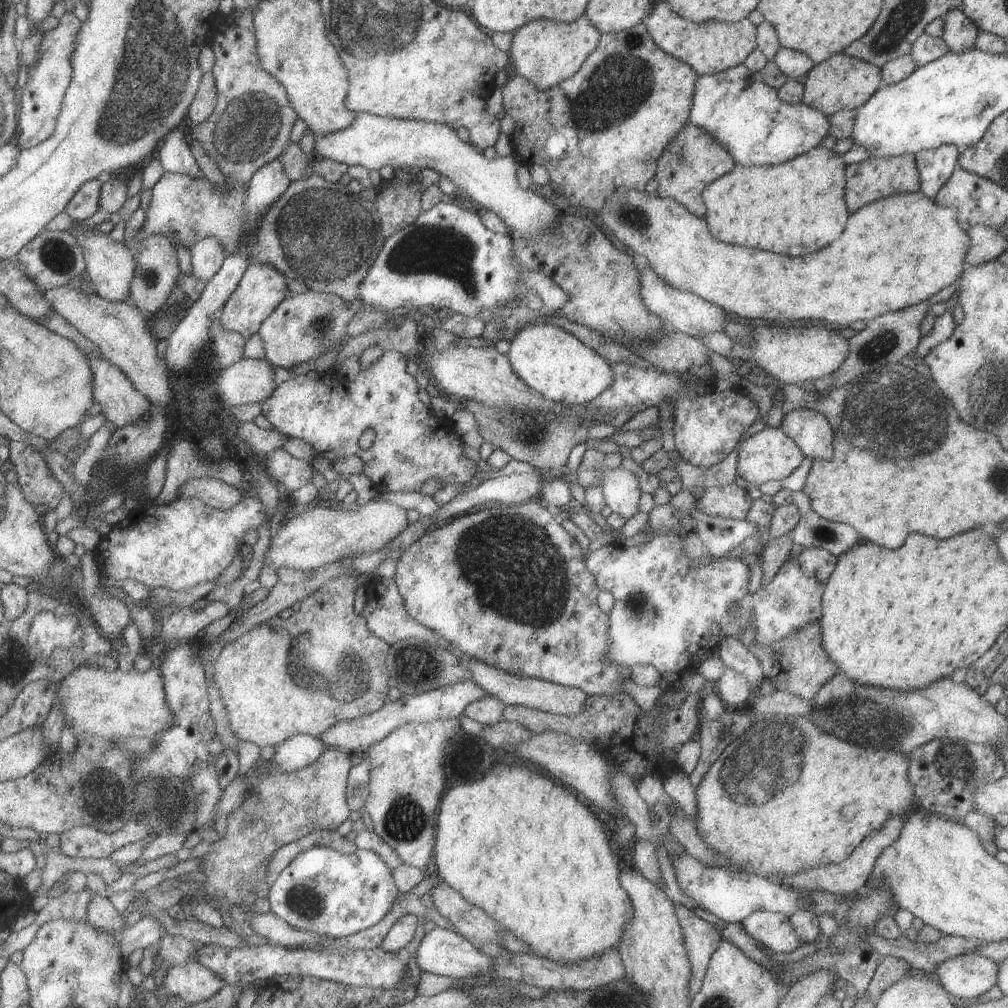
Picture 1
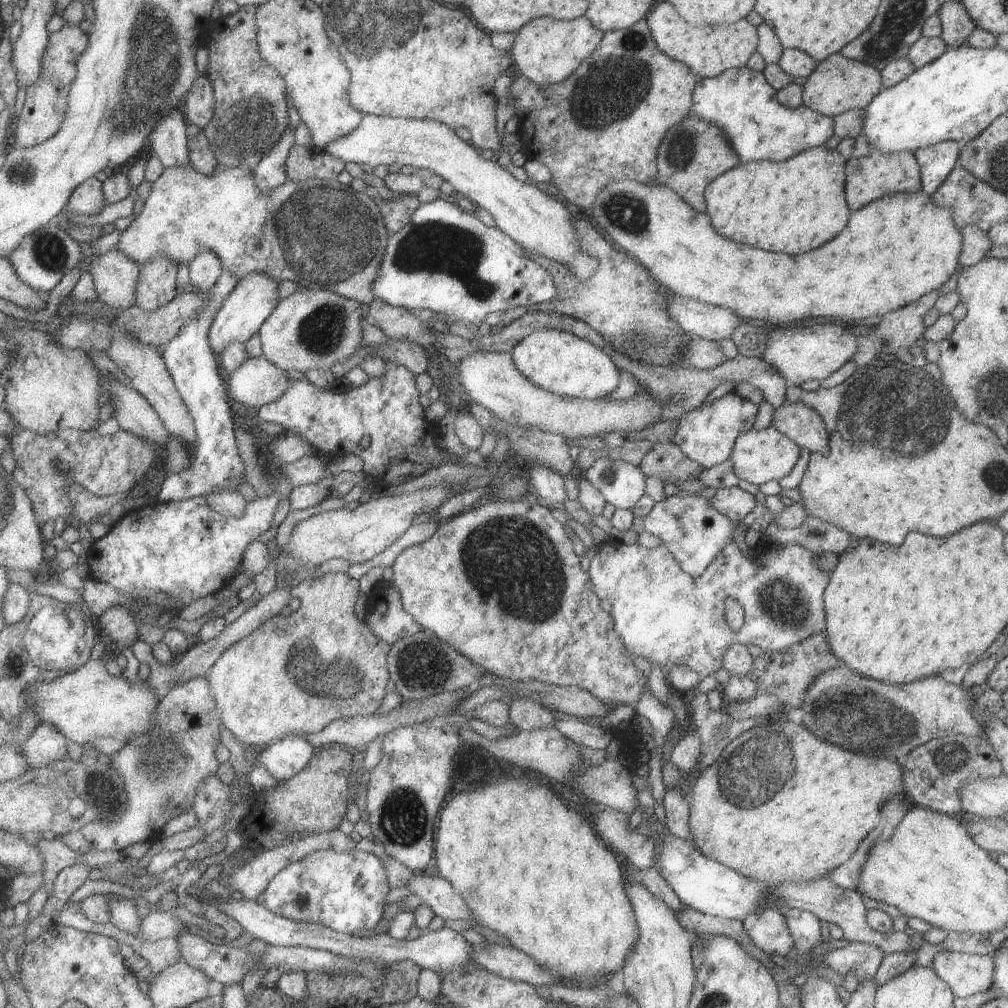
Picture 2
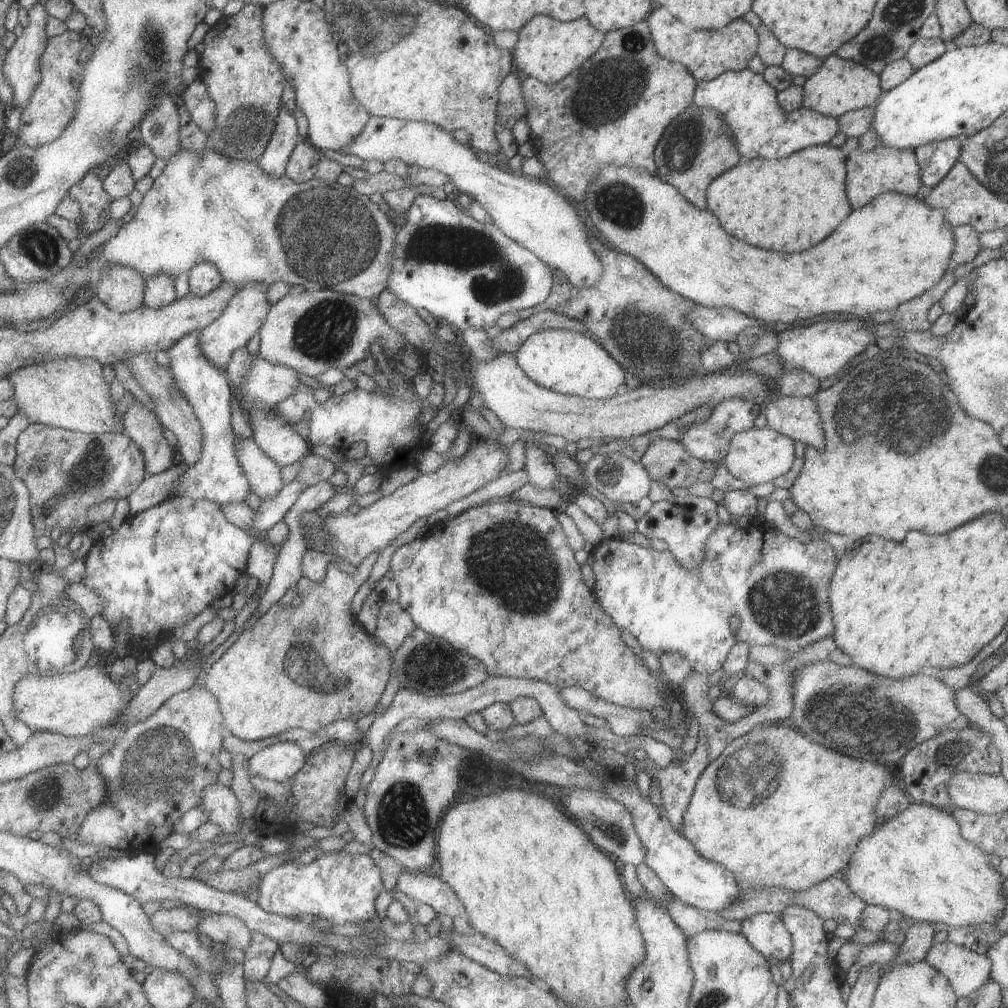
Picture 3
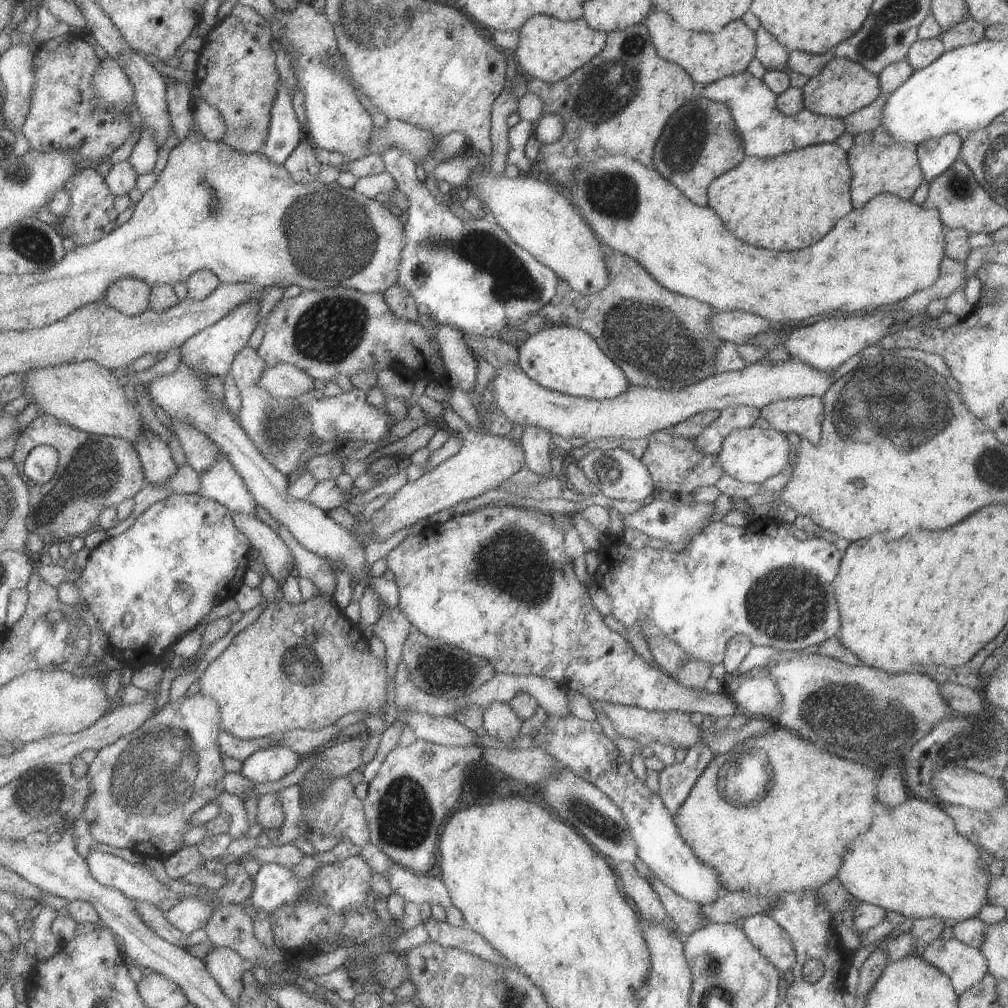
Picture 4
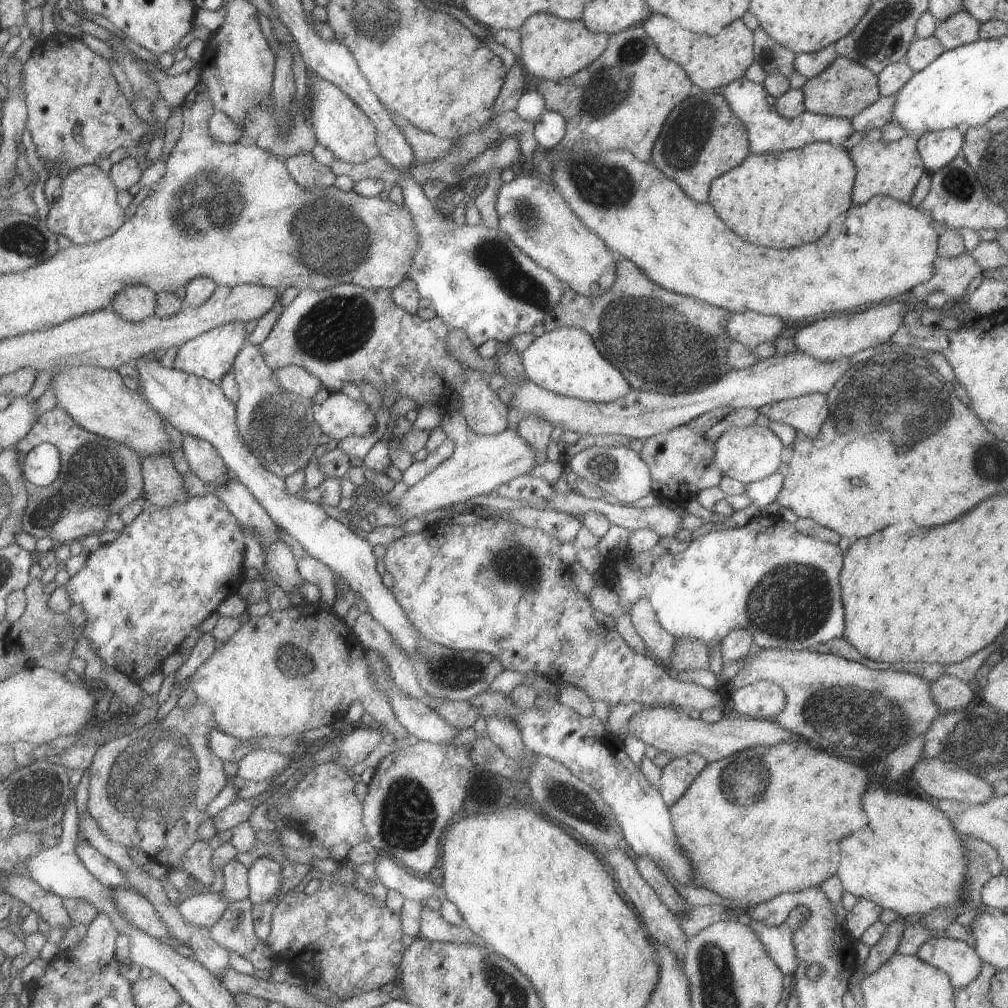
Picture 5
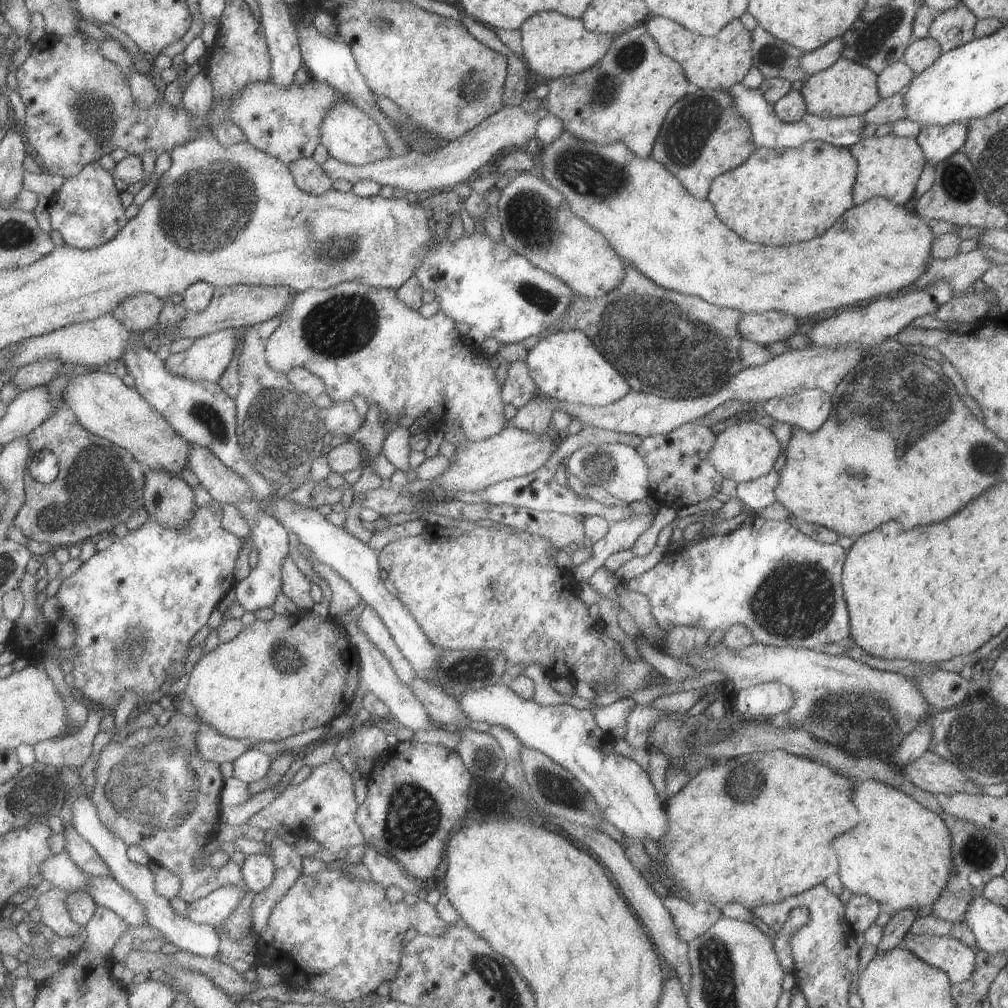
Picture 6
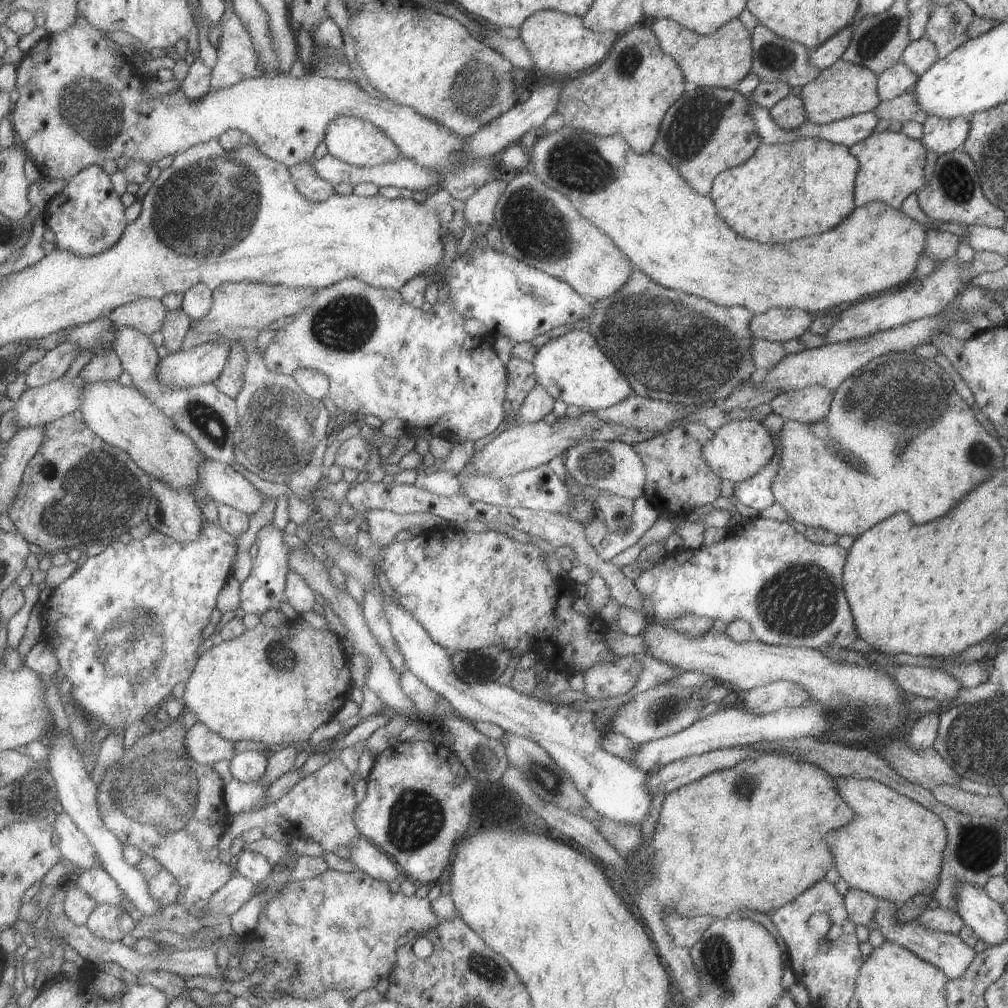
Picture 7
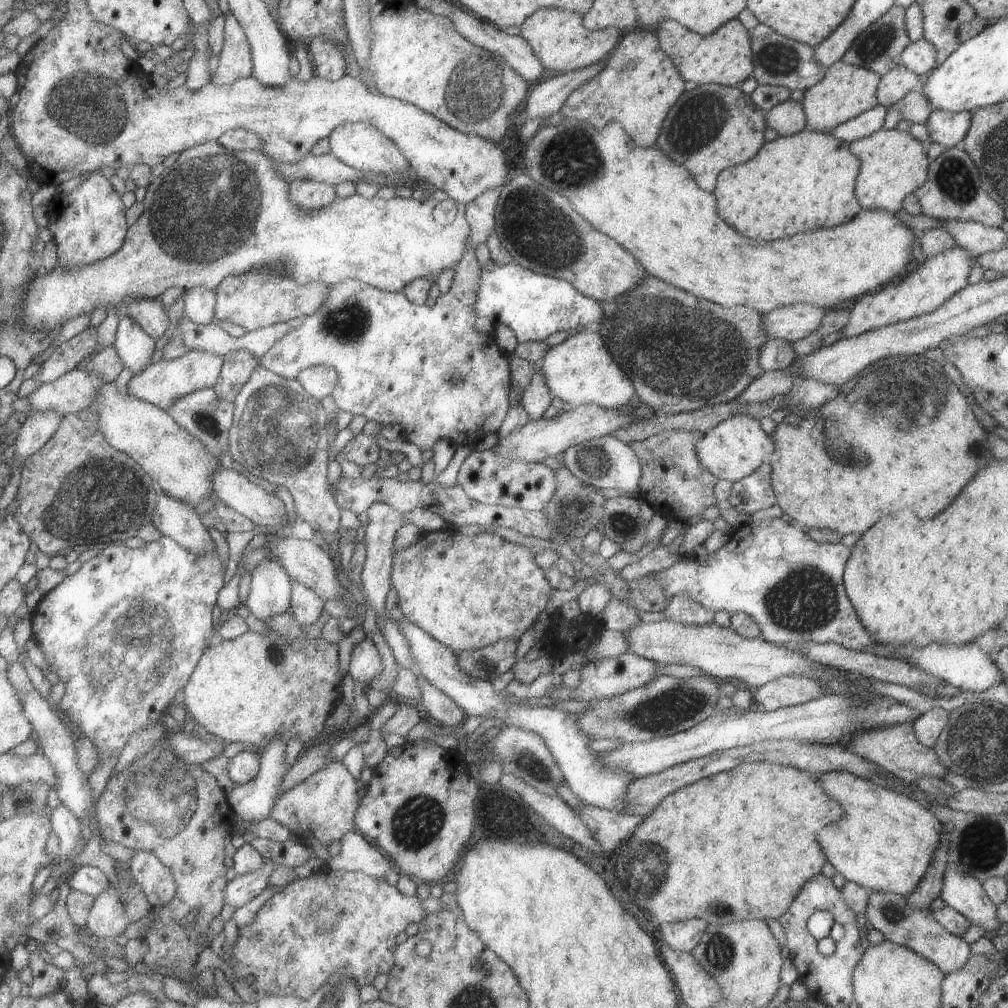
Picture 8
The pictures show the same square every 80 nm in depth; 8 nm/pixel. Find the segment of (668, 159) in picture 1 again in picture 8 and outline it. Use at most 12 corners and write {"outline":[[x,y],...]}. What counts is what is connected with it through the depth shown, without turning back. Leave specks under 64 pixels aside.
{"outline":[[738,86],[683,91],[657,148],[705,192],[755,156],[764,113]]}

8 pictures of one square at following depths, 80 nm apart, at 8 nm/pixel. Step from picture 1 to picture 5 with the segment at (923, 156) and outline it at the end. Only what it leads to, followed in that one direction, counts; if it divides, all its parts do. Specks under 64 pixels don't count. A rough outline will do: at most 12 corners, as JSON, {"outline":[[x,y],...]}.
{"outline":[[963,129],[924,132],[916,147],[929,175],[960,154]]}

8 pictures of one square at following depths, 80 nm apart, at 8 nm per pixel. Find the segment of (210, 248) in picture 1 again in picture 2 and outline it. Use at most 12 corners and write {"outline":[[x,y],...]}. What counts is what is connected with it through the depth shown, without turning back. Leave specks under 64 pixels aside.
{"outline":[[210,250],[197,253],[187,268],[197,293],[207,292],[222,274]]}

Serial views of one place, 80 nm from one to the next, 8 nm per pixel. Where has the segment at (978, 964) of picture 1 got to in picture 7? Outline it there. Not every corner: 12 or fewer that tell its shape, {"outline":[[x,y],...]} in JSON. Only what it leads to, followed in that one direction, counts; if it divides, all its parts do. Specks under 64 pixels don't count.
{"outline":[[878,899],[871,922],[900,945],[956,979],[976,955],[958,935],[917,919]]}

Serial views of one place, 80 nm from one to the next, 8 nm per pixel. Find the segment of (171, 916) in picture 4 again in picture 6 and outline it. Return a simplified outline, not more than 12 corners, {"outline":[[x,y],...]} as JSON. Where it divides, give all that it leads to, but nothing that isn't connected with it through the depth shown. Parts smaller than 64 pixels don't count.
{"outline":[[225,885],[187,904],[194,923],[215,928],[237,908],[245,885]]}

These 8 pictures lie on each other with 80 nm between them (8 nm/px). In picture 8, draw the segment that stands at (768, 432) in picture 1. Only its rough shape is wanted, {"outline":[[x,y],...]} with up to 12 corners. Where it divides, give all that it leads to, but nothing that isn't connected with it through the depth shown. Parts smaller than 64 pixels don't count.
{"outline":[[759,420],[718,422],[694,444],[717,480],[751,474],[774,452]]}

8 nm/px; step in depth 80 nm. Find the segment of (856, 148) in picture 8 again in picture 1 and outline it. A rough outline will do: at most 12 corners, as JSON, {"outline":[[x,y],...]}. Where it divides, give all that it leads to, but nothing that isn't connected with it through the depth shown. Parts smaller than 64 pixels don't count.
{"outline":[[913,153],[846,165],[849,212],[886,196],[917,193]]}

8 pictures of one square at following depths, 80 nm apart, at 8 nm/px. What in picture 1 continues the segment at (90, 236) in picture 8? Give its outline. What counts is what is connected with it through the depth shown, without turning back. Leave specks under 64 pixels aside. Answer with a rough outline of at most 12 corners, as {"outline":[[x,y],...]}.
{"outline":[[99,179],[84,182],[64,211],[73,222],[99,210]]}

